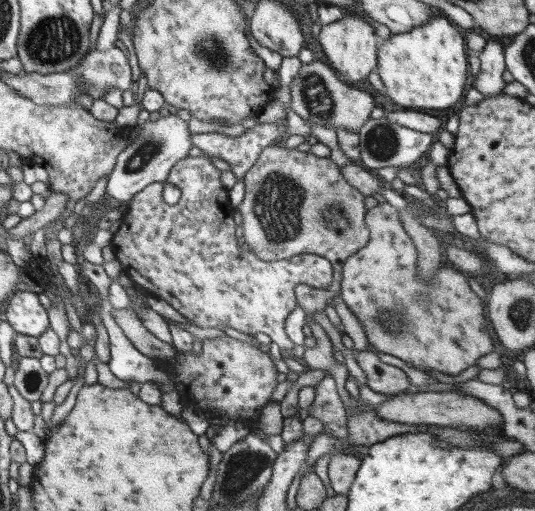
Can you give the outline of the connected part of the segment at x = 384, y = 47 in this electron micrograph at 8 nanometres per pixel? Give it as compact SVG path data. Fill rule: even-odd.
M432 16L424 26L412 28L402 34L391 35L388 40L381 41L377 48L377 74L380 76L385 88L385 95L400 107L405 109L432 108L442 110L450 108L458 100L462 100L462 94L467 89L466 79L470 72L466 52L464 51L464 39L462 34L450 24L446 16Z

